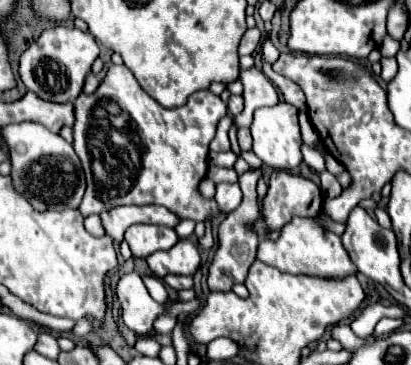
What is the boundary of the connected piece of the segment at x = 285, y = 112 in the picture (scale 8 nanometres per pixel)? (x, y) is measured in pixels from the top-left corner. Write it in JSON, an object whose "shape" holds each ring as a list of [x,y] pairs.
{"shape":[[[279,102],[271,108],[259,108],[253,114],[251,122],[253,152],[263,160],[263,164],[275,170],[293,170],[303,162],[301,156],[301,130],[299,130],[299,112],[289,102]]]}

